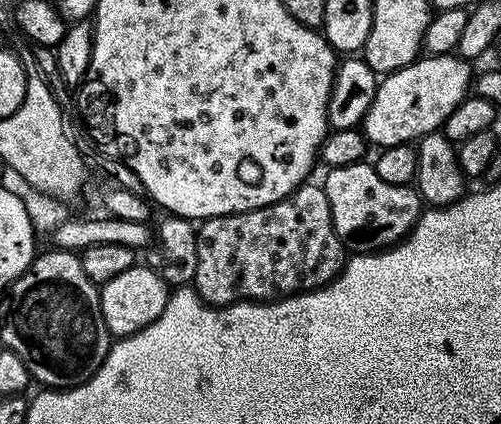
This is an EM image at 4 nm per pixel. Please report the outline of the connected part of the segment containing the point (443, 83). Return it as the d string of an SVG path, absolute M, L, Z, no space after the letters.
M422 55L411 65L385 74L379 80L376 99L372 99L372 107L368 107L368 115L360 126L367 142L374 147L405 145L417 142L418 138L429 133L439 132L448 115L452 115L452 111L456 111L458 104L465 101L468 96L468 90L472 85L472 72L470 73L466 65L469 64L457 55Z

